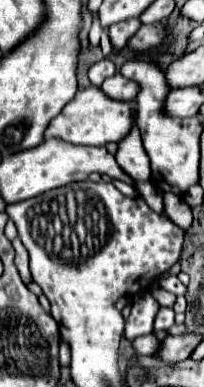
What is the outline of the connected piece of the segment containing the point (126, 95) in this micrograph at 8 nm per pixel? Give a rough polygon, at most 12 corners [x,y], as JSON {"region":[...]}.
{"region":[[120,73],[104,81],[102,91],[120,101],[132,101],[140,91],[136,81]]}

